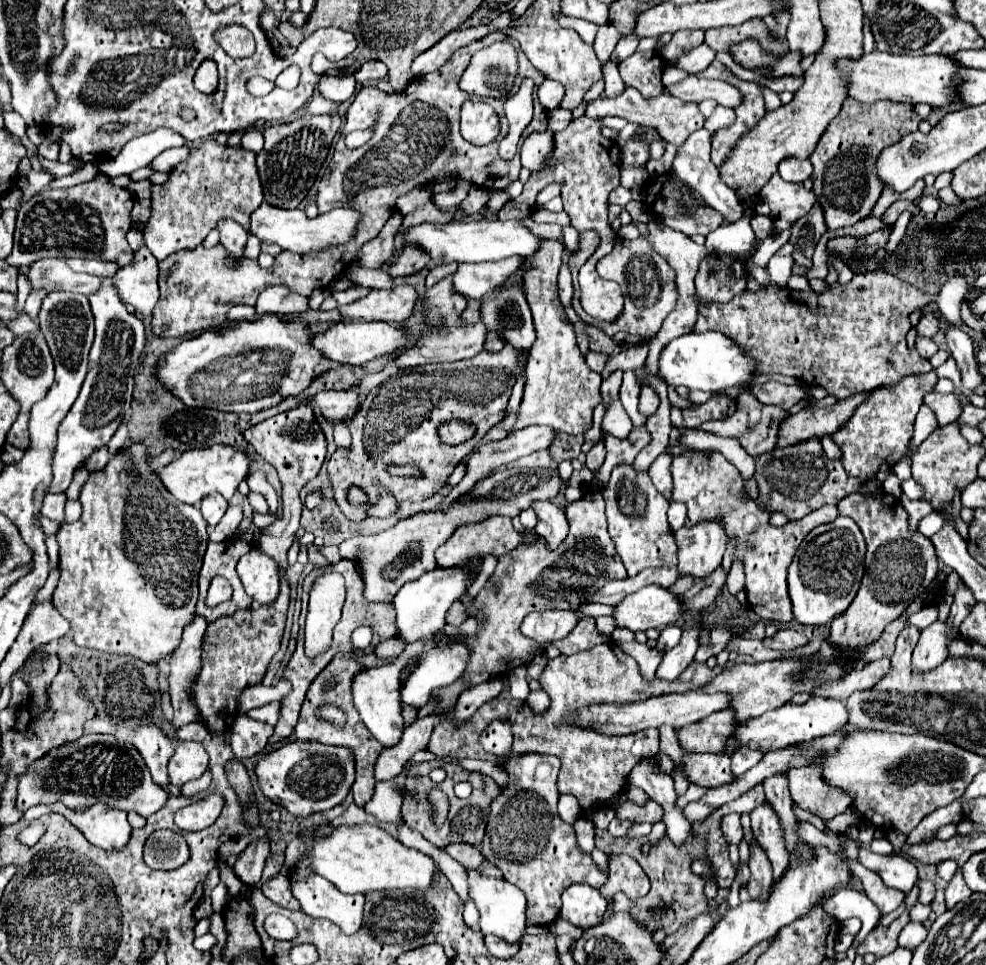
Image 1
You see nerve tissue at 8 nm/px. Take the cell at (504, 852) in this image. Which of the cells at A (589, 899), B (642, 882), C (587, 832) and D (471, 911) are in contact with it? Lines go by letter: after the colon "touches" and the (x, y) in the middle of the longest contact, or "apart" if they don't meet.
A: touches (572, 885)
B: touches (607, 879)
C: touches (577, 841)
D: apart

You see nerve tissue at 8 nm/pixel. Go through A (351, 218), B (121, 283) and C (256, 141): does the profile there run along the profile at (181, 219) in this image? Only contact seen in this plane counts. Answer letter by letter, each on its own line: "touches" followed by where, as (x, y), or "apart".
A: touches (251, 214)
B: touches (151, 252)
C: touches (248, 149)

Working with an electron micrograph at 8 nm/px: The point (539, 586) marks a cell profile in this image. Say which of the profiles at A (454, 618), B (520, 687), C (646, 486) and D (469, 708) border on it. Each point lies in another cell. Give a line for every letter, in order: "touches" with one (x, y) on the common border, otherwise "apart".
A: touches (465, 609)
B: touches (513, 669)
C: touches (610, 537)
D: touches (464, 691)

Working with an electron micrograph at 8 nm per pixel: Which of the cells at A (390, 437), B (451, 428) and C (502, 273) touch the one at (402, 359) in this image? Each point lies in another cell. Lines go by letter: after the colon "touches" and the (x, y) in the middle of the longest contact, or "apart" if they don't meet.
A: touches (444, 361)
B: apart
C: touches (454, 291)

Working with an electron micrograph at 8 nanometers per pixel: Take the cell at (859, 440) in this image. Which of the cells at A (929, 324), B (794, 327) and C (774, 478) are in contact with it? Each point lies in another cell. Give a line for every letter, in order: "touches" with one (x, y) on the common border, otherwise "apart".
A: apart
B: touches (895, 384)
C: touches (850, 473)

